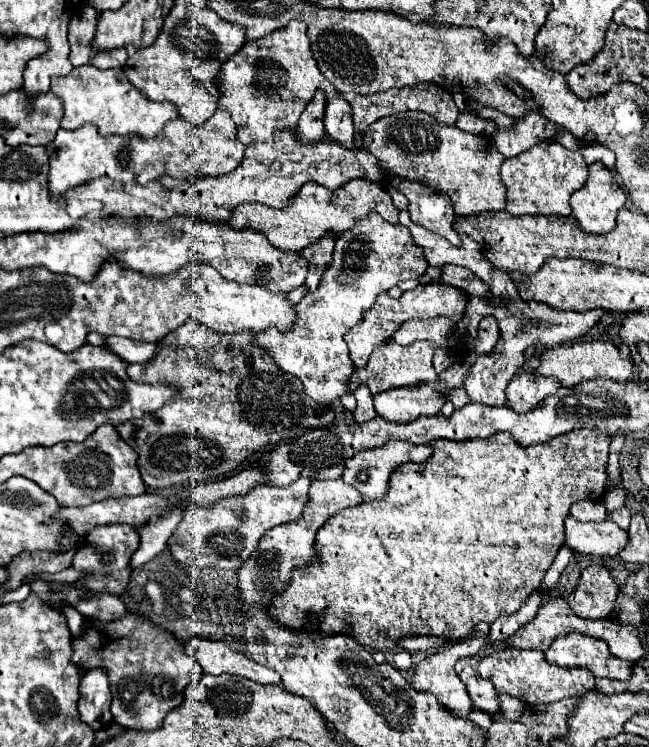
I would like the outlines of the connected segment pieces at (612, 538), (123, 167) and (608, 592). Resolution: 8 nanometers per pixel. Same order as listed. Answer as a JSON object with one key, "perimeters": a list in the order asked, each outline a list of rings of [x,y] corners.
{"perimeters":[[[[566,517],[566,545],[576,553],[616,557],[630,541],[630,533],[622,531],[612,519],[602,523],[578,523]]],[[[216,109],[216,113],[200,127],[188,123],[178,117],[164,127],[164,131],[154,139],[144,139],[136,135],[108,135],[102,137],[92,123],[82,125],[74,131],[60,129],[56,139],[46,145],[50,157],[50,173],[48,173],[48,191],[50,195],[64,195],[66,191],[94,181],[98,177],[110,177],[116,181],[130,181],[146,185],[156,177],[168,173],[172,177],[184,175],[224,175],[240,165],[244,159],[244,149],[236,139],[236,127],[226,111]]],[[[590,565],[582,571],[578,587],[570,593],[570,609],[584,619],[606,619],[614,607],[618,583],[604,565]]]]}

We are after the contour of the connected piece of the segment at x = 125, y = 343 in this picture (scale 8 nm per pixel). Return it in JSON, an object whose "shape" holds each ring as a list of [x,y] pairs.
{"shape":[[[106,337],[102,347],[108,349],[110,353],[116,353],[126,363],[146,363],[156,353],[156,343],[138,343],[122,337]]]}

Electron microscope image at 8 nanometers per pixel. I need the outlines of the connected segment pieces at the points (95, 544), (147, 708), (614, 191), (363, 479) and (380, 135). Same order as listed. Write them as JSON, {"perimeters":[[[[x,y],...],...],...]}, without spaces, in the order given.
{"perimeters":[[[[108,525],[92,529],[86,543],[74,555],[72,567],[84,573],[74,583],[74,587],[82,589],[82,597],[94,597],[104,593],[120,597],[122,593],[126,593],[126,585],[130,583],[130,573],[132,573],[130,557],[138,547],[140,547],[140,537],[130,525]]],[[[132,611],[114,623],[88,619],[84,637],[76,639],[72,647],[72,661],[76,665],[84,665],[88,669],[104,667],[108,671],[112,687],[110,713],[114,723],[120,723],[128,729],[156,731],[162,725],[162,719],[172,709],[182,705],[186,687],[202,677],[200,663],[186,653],[180,641],[176,641],[162,627],[152,625],[146,617],[140,617]]],[[[596,161],[590,165],[590,177],[584,183],[584,187],[574,191],[574,195],[570,197],[572,217],[578,221],[580,229],[586,233],[608,233],[614,229],[616,213],[618,209],[624,207],[624,201],[626,201],[626,193],[620,187],[620,183],[616,183],[614,175],[600,161]]],[[[392,439],[390,443],[384,443],[382,447],[366,449],[366,451],[360,451],[360,455],[346,459],[342,479],[344,479],[344,483],[356,487],[362,493],[364,501],[382,499],[388,491],[388,479],[396,467],[400,467],[402,463],[424,463],[430,457],[430,453],[432,453],[432,449],[428,445],[412,445],[412,443],[402,443],[402,441]]],[[[404,111],[378,119],[362,133],[362,147],[374,155],[380,167],[394,177],[426,183],[450,197],[456,215],[480,211],[502,211],[506,205],[506,187],[500,179],[504,155],[492,139],[482,139],[460,131],[456,125],[438,125],[434,117],[422,111]]]]}

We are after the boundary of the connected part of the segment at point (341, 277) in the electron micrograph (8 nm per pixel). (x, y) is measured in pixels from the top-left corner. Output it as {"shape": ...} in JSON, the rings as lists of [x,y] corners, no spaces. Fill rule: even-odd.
{"shape":[[[368,215],[336,239],[332,263],[326,267],[318,289],[304,295],[296,305],[298,321],[294,327],[284,333],[274,326],[268,327],[256,335],[254,343],[264,347],[282,371],[298,377],[310,399],[330,405],[350,391],[348,381],[354,371],[344,333],[362,321],[376,295],[392,289],[400,281],[418,279],[426,267],[424,251],[414,243],[407,227],[386,223],[380,215]]]}

